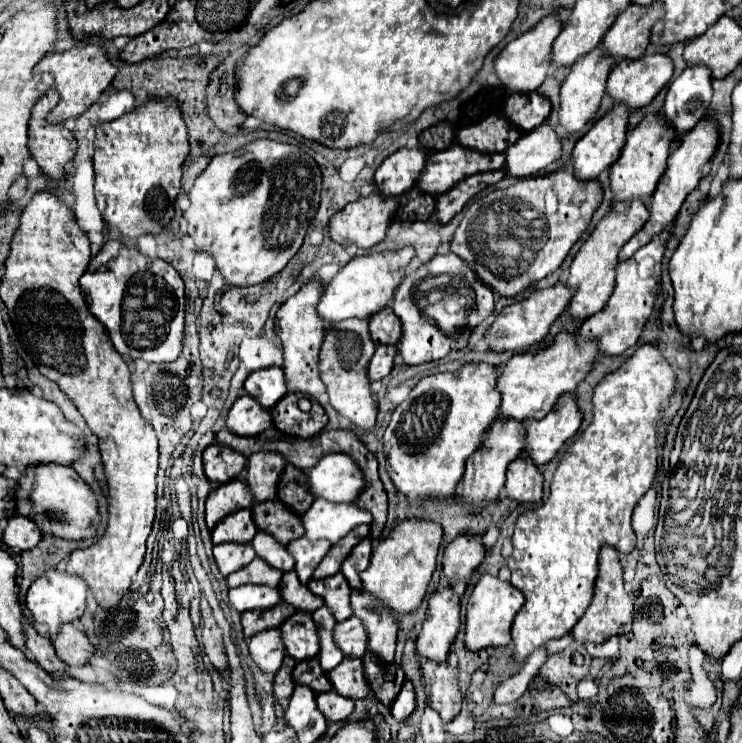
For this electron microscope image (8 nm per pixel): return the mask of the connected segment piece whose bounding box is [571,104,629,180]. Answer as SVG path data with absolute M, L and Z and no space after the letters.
M615 104L607 116L597 120L593 128L573 148L573 168L577 180L597 180L621 154L627 134L629 108Z

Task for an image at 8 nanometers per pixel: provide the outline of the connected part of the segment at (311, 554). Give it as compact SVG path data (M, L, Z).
M299 538L299 540L293 540L291 544L287 544L287 550L295 558L295 572L303 584L307 584L311 580L313 570L323 560L323 556L329 552L329 548L331 548L331 544L325 540L309 542L305 538Z

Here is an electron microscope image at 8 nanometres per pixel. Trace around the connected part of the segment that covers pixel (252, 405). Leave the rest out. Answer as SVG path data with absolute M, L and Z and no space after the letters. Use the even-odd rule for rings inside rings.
M251 396L237 398L227 416L227 430L237 436L257 436L271 426L269 410L261 408Z

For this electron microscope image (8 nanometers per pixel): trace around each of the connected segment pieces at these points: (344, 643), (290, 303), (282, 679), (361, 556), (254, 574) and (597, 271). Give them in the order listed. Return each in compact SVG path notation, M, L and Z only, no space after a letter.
M355 616L335 624L333 640L339 646L339 650L343 652L343 656L363 658L363 654L367 650L367 632L365 632L363 624L359 622L359 618L355 618Z
M315 282L305 284L295 296L291 296L275 316L275 332L283 344L283 372L285 372L285 384L289 392L301 392L307 394L315 400L321 400L325 394L323 380L319 376L319 354L321 354L321 344L325 336L323 320L319 318L315 306L321 298L323 288L317 286Z
M285 656L283 666L279 668L279 672L275 674L275 682L273 682L273 694L277 700L287 700L293 694L293 680L291 680L291 668L295 666L295 660Z
M371 538L361 540L361 542L351 550L351 554L345 558L345 562L343 562L343 566L341 566L341 572L343 572L343 576L347 578L351 590L357 590L357 592L363 590L363 584L361 584L359 574L369 566L371 548L373 548Z
M255 558L249 566L227 576L227 588L237 588L243 584L263 584L269 588L277 588L281 576L283 574L271 568L267 562L263 562L261 558Z
M639 200L629 202L615 202L613 210L597 224L597 228L591 232L587 242L581 246L577 256L571 262L569 278L565 280L565 286L571 288L575 294L569 302L569 314L573 320L585 320L591 314L597 314L607 304L613 288L615 288L615 268L617 268L617 254L623 248L625 242L631 240L631 236L643 228L643 224L649 218L649 210Z

